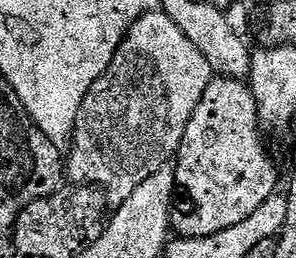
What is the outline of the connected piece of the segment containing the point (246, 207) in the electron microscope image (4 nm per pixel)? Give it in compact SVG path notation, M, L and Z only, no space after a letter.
M215 78L193 113L188 129L185 130L184 139L181 141L181 149L176 156L174 168L177 188L181 194L186 193L195 207L189 211L182 206L174 209L171 214L173 230L178 231L178 228L186 227L189 230L187 232L192 235L203 233L206 236L215 236L224 229L248 221L257 209L277 194L278 171L264 147L260 137L261 129L258 106L249 86L237 79Z

